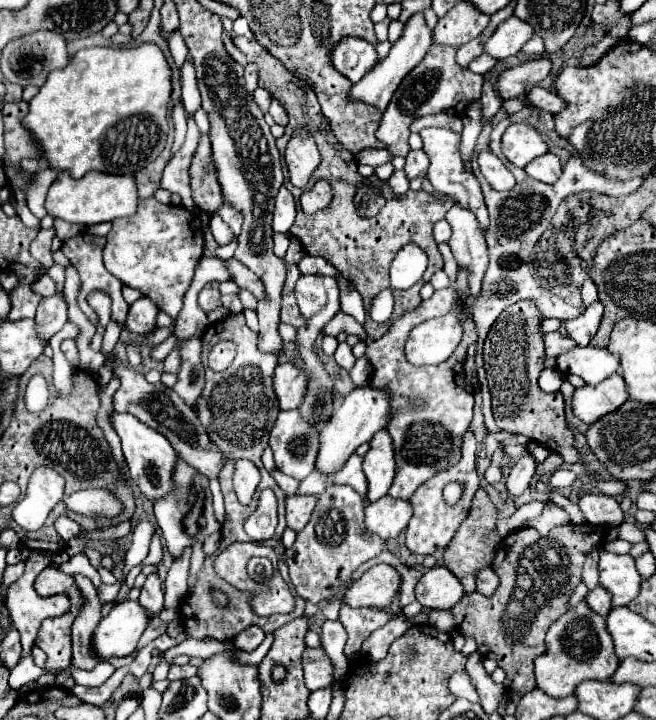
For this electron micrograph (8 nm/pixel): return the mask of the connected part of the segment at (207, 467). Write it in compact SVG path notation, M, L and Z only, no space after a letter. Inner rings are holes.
M115 367L115 375L121 379L121 387L113 395L113 407L117 413L131 413L139 421L143 421L147 427L155 429L157 433L163 433L179 457L183 457L191 467L195 467L205 477L217 477L223 467L223 455L221 451L209 441L203 425L195 417L195 413L187 407L187 403L173 391L167 389L163 383L149 385L145 377L137 371Z

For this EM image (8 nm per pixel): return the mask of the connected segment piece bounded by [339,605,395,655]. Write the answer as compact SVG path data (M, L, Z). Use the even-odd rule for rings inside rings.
M341 605L341 611L339 611L339 621L343 623L343 627L347 629L347 645L345 645L345 655L351 655L351 653L357 653L361 649L361 643L379 627L383 627L391 617L395 615L389 615L381 609L367 609L367 607L351 607L351 605Z

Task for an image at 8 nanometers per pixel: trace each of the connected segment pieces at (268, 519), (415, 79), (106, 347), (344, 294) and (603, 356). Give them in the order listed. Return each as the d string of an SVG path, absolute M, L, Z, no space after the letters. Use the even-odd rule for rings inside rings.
M265 489L259 499L259 507L255 513L245 521L245 533L251 539L265 541L275 533L277 527L277 499L271 489Z
M431 43L427 57L411 73L407 73L407 77L401 81L399 89L393 93L393 99L385 109L379 131L377 131L377 139L387 145L391 155L407 157L409 125L415 119L419 119L423 115L433 115L433 113L451 113L451 115L461 117L469 103L479 101L483 77L475 75L467 67L461 67L455 61L455 53L457 53L455 47L443 47L443 45Z
M109 321L107 331L105 331L105 337L103 337L103 345L101 345L101 353L103 353L105 357L109 357L109 355L113 353L115 345L117 345L117 341L119 341L119 333L121 333L121 327L117 327L115 321Z
M339 279L339 289L341 289L341 309L349 315L353 315L359 323L365 321L365 307L363 307L363 299L357 291L347 291L347 283L343 279Z
M575 347L557 357L557 369L563 375L579 375L589 385L597 385L619 371L619 357L607 349Z

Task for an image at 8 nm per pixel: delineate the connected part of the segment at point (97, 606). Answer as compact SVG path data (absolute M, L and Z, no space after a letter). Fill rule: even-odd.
M75 575L77 587L87 599L87 605L81 609L73 623L73 667L87 669L91 671L97 663L99 657L91 655L91 633L95 633L95 625L101 621L101 601L97 597L97 589L91 583L91 579L83 575Z

